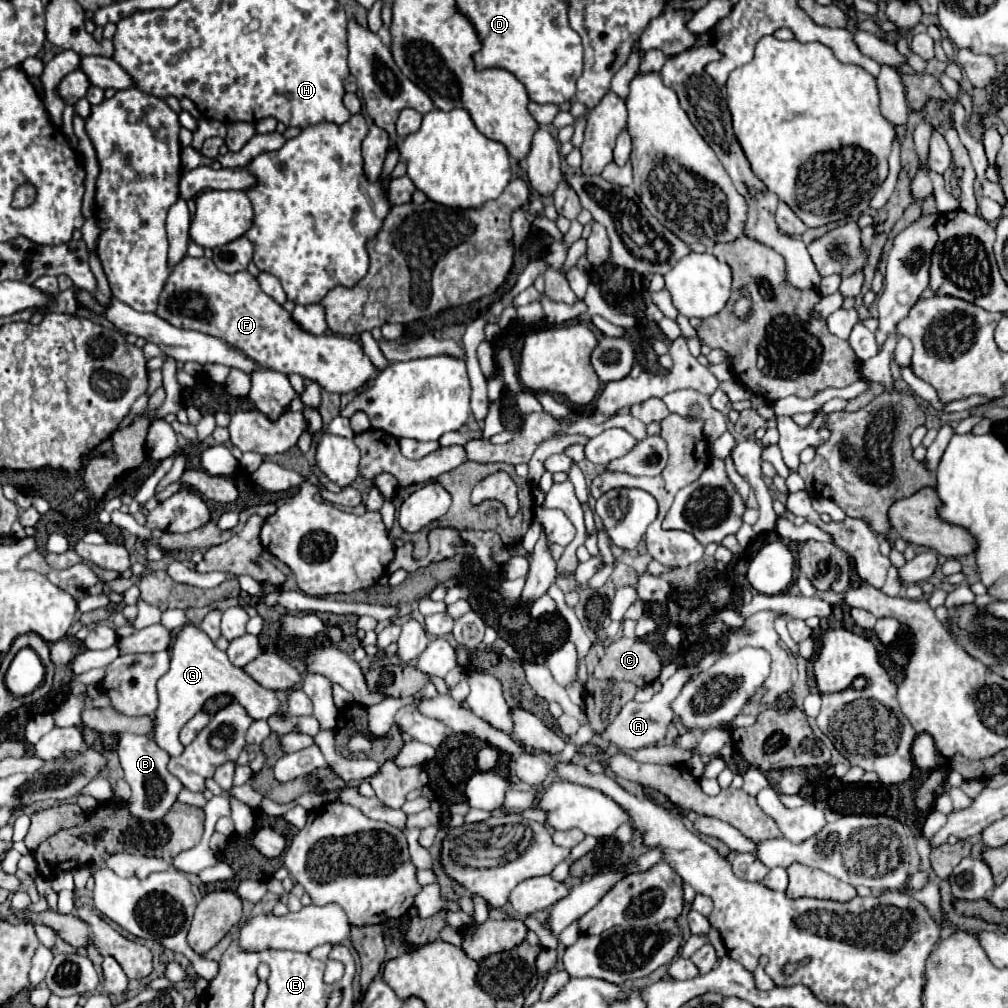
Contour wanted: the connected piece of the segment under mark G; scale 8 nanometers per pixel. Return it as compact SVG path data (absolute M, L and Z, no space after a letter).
M184 625L178 631L178 635L170 647L170 653L172 653L170 671L158 681L160 705L152 717L152 721L154 721L152 739L170 757L178 757L184 751L184 745L178 739L180 729L204 707L206 699L216 697L220 693L232 695L240 705L244 705L244 709L248 711L248 715L252 719L266 719L272 713L284 713L274 691L264 689L250 675L246 675L240 667L232 665L228 655L224 651L220 651L212 643L212 639L204 631L200 631L198 627Z

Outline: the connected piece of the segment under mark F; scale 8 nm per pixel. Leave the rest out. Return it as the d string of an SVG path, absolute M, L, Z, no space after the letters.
M184 257L168 277L156 315L180 329L194 329L222 337L230 345L242 349L260 365L284 375L300 373L304 379L318 381L330 393L352 393L378 377L378 369L364 349L348 337L340 335L310 335L302 331L272 297L268 297L256 277L248 271L228 275L220 271L212 259Z

